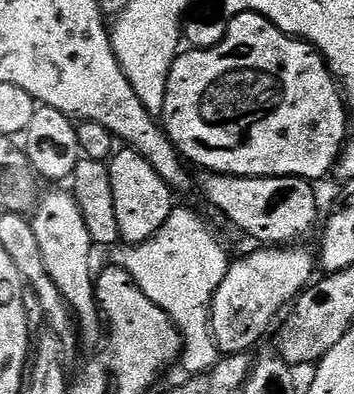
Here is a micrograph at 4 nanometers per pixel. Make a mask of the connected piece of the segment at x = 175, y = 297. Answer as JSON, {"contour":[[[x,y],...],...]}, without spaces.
{"contour":[[[172,208],[169,219],[147,241],[140,245],[132,245],[126,250],[128,253],[121,258],[123,268],[129,271],[129,275],[173,319],[173,323],[179,329],[183,337],[183,352],[181,354],[181,366],[187,375],[202,375],[207,373],[220,359],[219,348],[215,337],[211,334],[211,304],[215,298],[217,287],[221,287],[221,279],[225,279],[229,256],[223,250],[221,242],[215,238],[215,233],[194,213],[191,209]]]}

